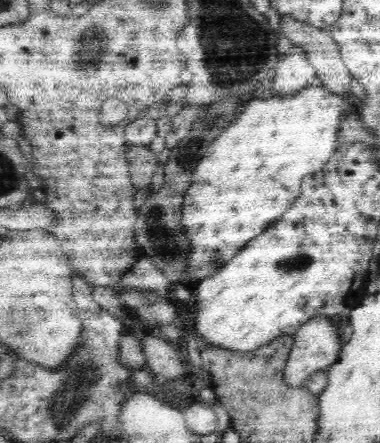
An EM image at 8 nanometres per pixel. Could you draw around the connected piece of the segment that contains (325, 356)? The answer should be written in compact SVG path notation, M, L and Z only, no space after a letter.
M315 316L304 324L294 335L293 346L290 350L284 368L284 381L288 387L304 387L307 378L317 370L334 364L341 353L341 328L337 326L335 317Z

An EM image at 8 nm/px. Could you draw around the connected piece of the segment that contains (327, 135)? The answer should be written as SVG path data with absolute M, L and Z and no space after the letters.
M292 47L284 60L279 60L272 80L272 96L268 100L252 100L238 120L230 122L220 136L208 146L205 155L193 170L192 185L185 193L181 225L190 245L185 273L192 281L216 274L224 264L240 252L252 238L262 234L275 219L279 219L300 196L303 179L315 174L337 150L337 134L346 114L356 106L325 88L310 84L314 68L306 60L309 55L300 47Z

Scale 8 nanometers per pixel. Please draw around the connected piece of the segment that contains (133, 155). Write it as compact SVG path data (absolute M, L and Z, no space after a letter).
M126 143L125 160L129 166L129 176L132 177L132 185L136 192L141 191L150 186L154 171L158 170L158 155L148 146Z

